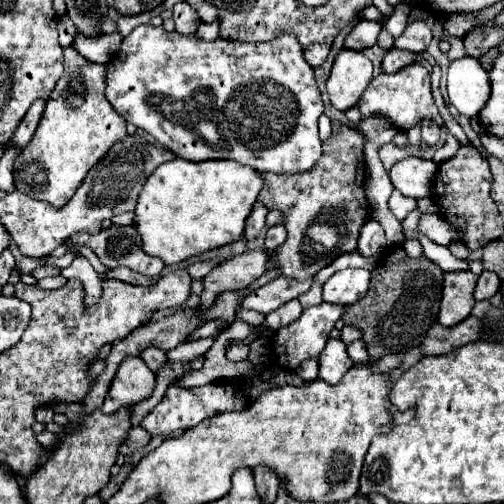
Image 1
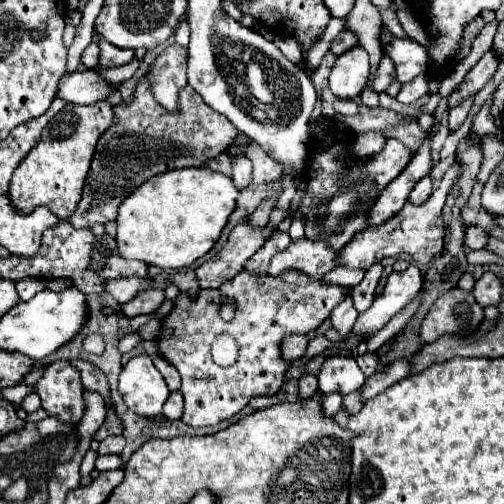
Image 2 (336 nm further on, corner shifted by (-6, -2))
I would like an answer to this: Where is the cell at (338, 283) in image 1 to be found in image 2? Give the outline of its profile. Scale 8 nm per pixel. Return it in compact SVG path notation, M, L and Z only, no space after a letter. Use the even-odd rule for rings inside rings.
M345 298L345 300L331 312L333 328L339 332L341 338L345 338L345 336L353 330L353 324L355 324L357 316L359 316L359 312L353 308L353 300L351 300L351 298Z

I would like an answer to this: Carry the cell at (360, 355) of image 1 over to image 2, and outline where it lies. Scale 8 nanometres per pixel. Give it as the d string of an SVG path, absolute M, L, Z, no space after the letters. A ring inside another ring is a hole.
M367 352L363 356L357 356L357 364L359 364L359 368L363 370L365 376L371 376L377 370L379 362L377 362L377 356L373 352Z

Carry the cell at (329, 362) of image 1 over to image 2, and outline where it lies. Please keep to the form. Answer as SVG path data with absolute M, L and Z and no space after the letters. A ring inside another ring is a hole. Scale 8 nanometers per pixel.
M331 356L323 362L319 372L319 392L321 394L351 394L359 390L365 382L361 368L357 366L355 358L351 356Z

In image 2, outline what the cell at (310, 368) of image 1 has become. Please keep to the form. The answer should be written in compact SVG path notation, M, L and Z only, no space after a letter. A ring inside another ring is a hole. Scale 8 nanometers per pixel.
M305 374L299 380L299 396L301 398L311 398L317 394L317 378L313 374Z

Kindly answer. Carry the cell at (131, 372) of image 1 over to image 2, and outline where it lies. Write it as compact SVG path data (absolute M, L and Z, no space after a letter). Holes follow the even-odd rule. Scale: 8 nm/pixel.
M147 354L131 358L119 374L119 392L139 416L163 414L163 404L169 396L167 384Z

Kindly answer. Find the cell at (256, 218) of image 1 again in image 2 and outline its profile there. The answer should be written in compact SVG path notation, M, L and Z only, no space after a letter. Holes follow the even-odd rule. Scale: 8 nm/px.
M231 154L229 158L231 158L231 168L233 168L231 180L235 182L235 186L239 186L239 188L249 186L249 182L251 182L251 160L243 154Z

